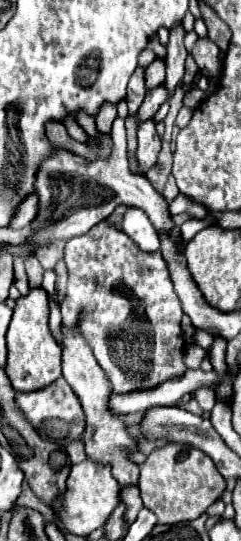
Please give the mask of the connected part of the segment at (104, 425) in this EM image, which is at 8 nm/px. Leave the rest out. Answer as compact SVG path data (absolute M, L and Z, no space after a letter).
M62 329L62 337L64 337L62 375L68 381L68 385L74 389L74 393L78 395L84 415L86 415L86 437L84 437L86 455L88 455L88 459L92 459L96 463L110 463L112 473L122 487L136 485L140 467L136 463L132 463L124 453L124 449L136 449L136 441L126 435L124 425L118 417L114 417L112 413L106 413L106 397L110 397L110 393L112 393L110 381L108 381L106 373L102 373L94 355L90 353L90 347L82 341L78 329Z

